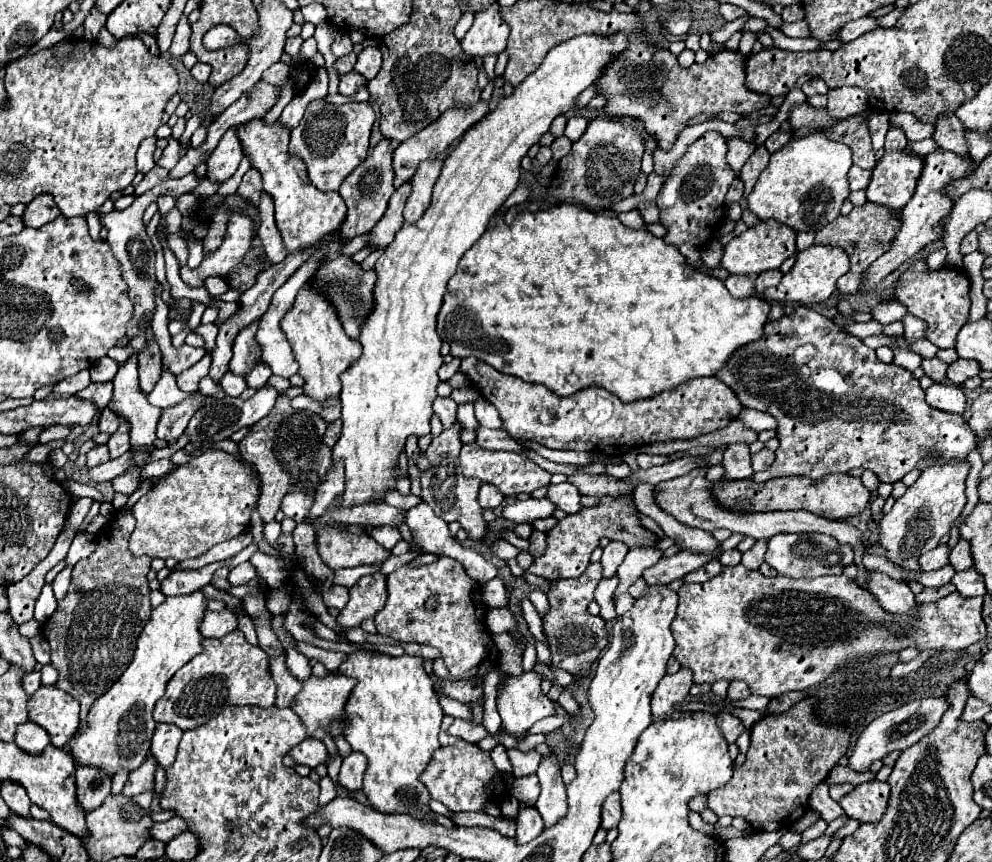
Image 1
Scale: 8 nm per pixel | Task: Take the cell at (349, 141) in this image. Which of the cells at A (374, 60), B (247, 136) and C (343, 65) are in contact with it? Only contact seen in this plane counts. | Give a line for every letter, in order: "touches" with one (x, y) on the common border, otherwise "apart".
A: apart
B: touches (306, 168)
C: apart

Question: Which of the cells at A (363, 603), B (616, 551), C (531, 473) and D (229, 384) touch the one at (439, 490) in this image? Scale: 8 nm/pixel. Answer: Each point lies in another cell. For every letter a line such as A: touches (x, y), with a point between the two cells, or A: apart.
A: apart
B: apart
C: touches (463, 473)
D: apart

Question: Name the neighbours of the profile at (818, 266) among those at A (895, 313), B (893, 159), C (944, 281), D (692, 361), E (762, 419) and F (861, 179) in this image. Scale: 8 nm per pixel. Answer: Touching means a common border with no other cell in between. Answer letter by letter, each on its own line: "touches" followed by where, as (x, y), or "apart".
A: apart
B: apart
C: apart
D: touches (765, 299)
E: apart
F: apart

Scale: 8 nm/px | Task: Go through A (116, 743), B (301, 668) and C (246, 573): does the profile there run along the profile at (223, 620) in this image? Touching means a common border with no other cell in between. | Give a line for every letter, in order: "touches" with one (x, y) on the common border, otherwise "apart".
A: touches (199, 624)
B: apart
C: apart

